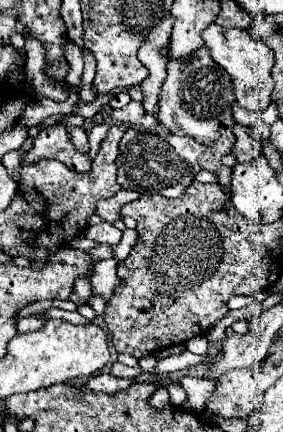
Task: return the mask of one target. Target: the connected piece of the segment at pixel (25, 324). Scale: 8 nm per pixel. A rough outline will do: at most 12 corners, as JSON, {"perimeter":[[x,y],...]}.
{"perimeter":[[27,316],[17,322],[17,332],[33,332],[43,326],[43,316]]}

